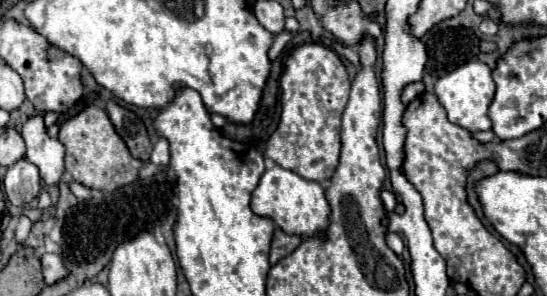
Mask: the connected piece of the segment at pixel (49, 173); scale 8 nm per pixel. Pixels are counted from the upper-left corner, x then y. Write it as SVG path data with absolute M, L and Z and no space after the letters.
M32 117L22 127L26 157L32 161L48 187L56 187L64 175L64 145L48 137L42 117Z

